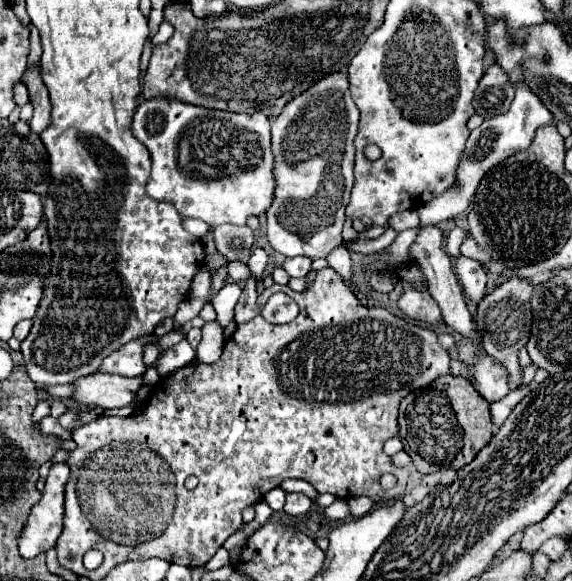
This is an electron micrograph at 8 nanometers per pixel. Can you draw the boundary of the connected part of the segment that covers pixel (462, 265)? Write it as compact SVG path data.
M459 256L455 260L455 274L465 290L465 296L473 304L479 304L483 300L485 288L487 288L487 274L485 274L483 266L477 264L477 260L473 260L473 258Z

